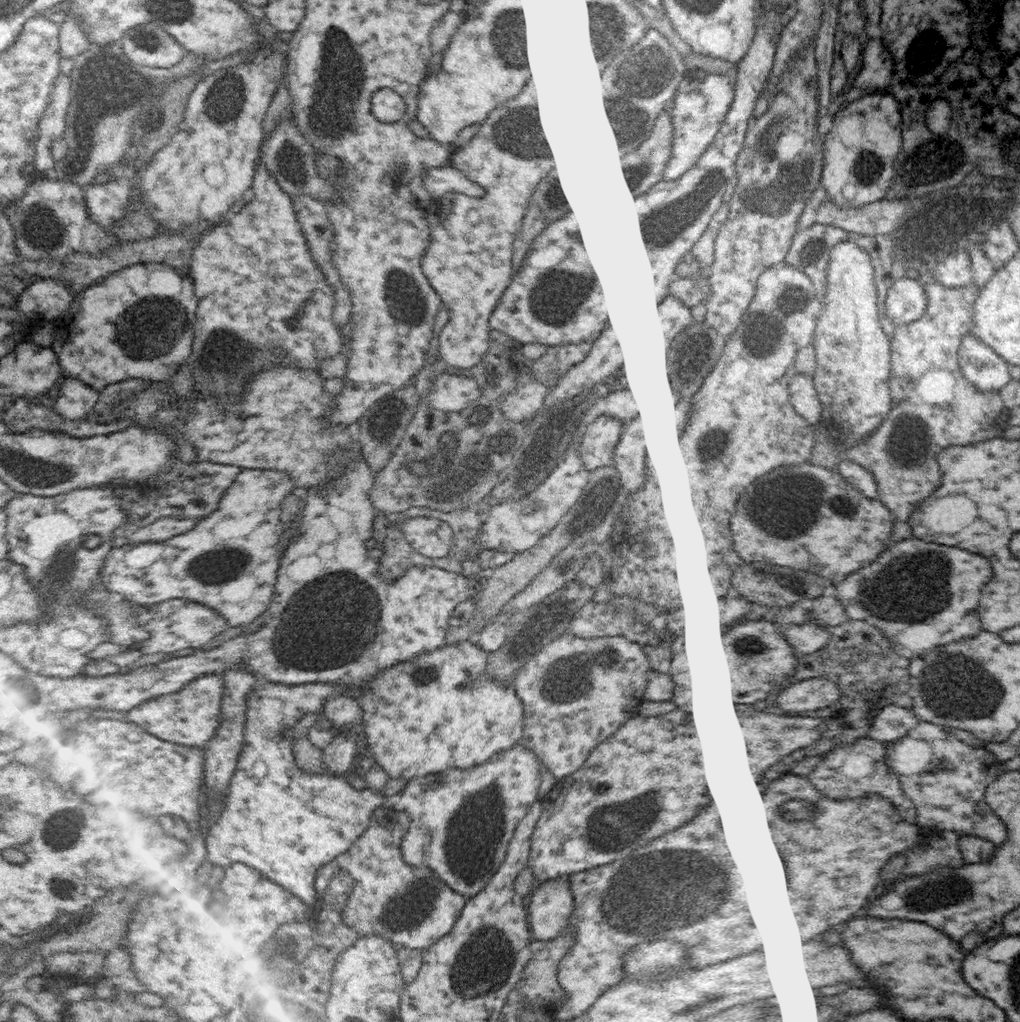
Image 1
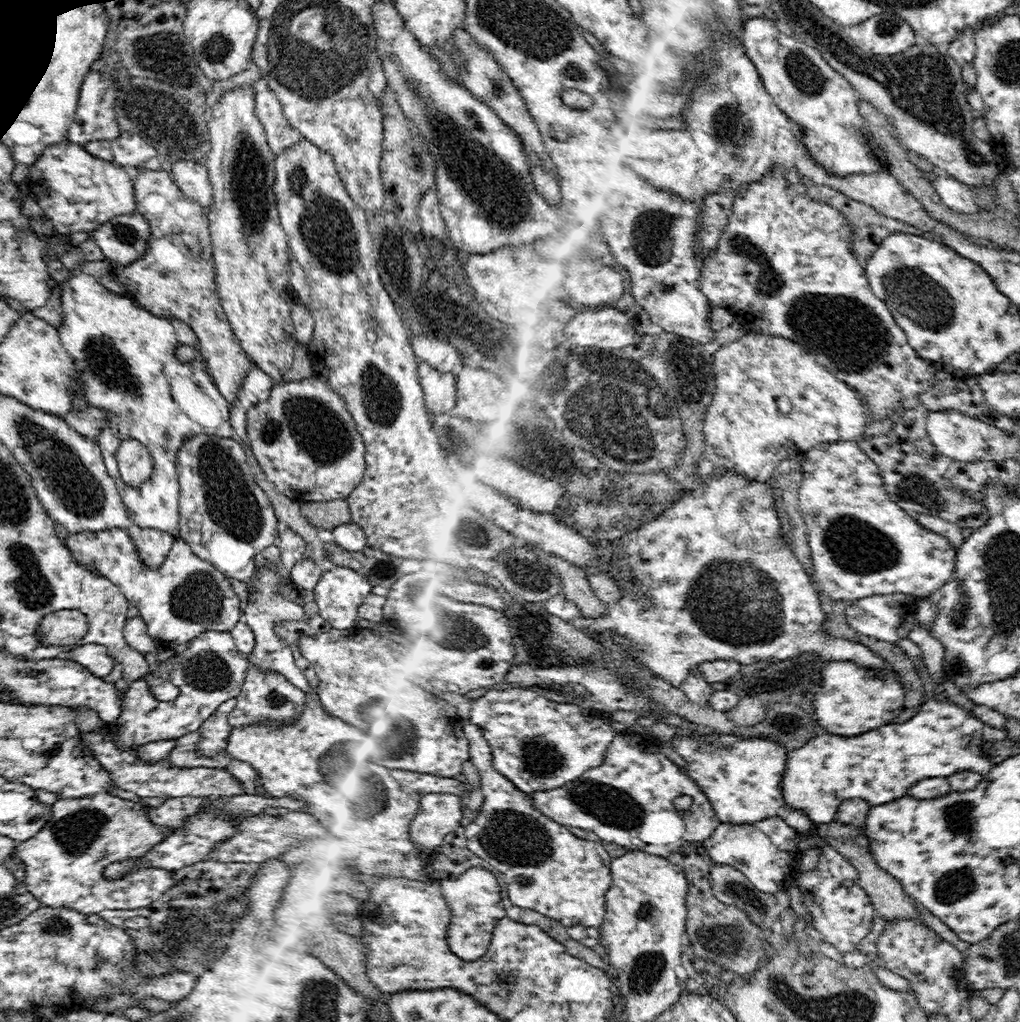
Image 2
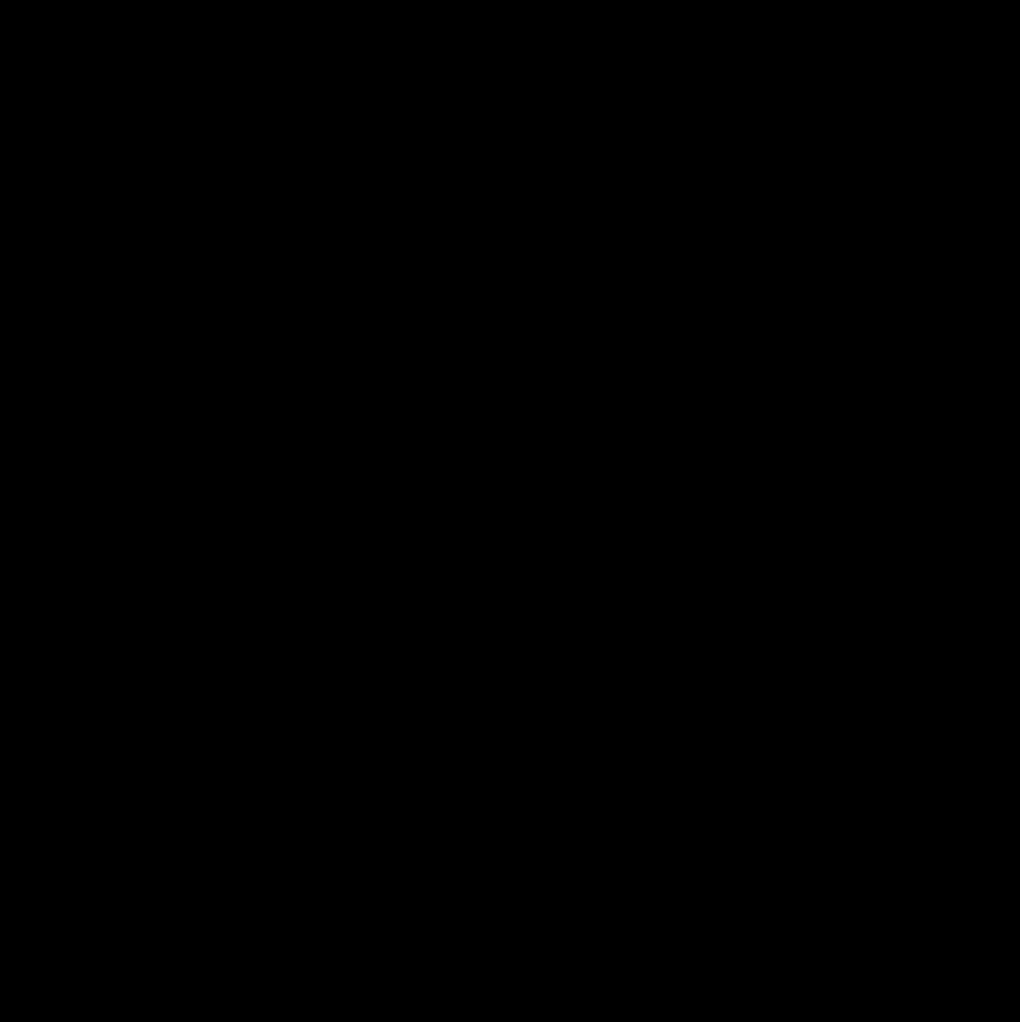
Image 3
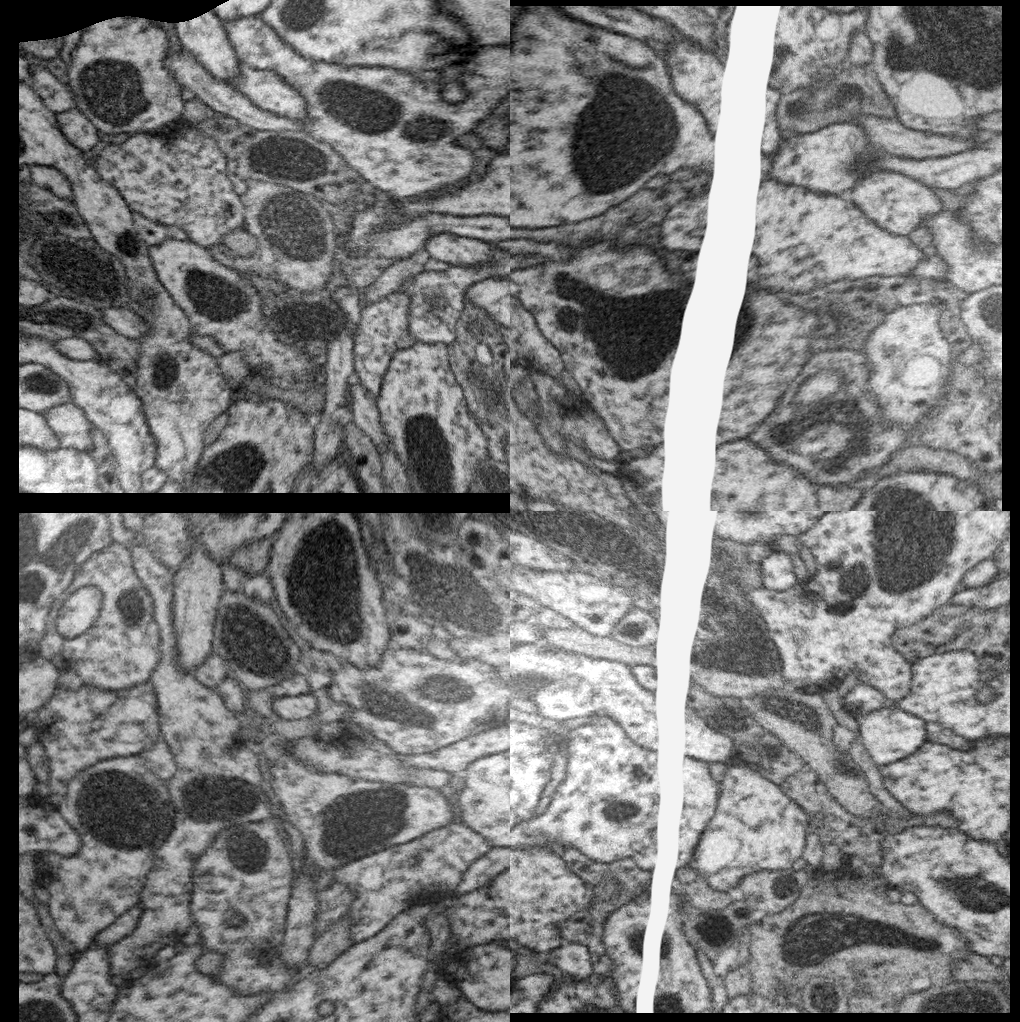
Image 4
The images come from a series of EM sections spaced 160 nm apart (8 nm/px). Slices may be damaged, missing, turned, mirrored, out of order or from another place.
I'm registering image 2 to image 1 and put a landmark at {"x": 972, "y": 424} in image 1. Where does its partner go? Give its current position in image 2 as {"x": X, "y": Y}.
{"x": 141, "y": 284}

